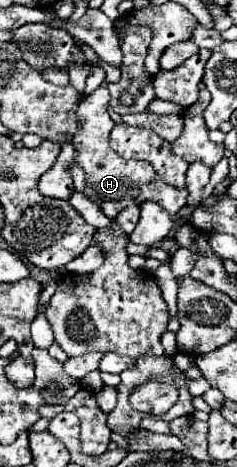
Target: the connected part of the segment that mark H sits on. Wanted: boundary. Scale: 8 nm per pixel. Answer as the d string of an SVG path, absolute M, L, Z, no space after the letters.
M102 85L92 95L84 97L78 105L78 111L76 111L76 115L78 115L78 133L74 135L72 145L78 153L76 163L86 173L86 191L84 191L84 195L90 201L94 201L102 209L102 213L110 219L114 219L128 205L132 205L132 203L140 205L140 203L146 203L146 201L154 201L154 203L162 205L162 209L166 209L170 215L176 215L180 211L180 207L186 205L188 189L176 189L176 187L166 184L154 173L152 165L148 162L134 159L125 160L112 151L112 147L108 143L108 137L110 137L110 131L114 127L114 121L106 111L108 103L110 103L110 93Z

